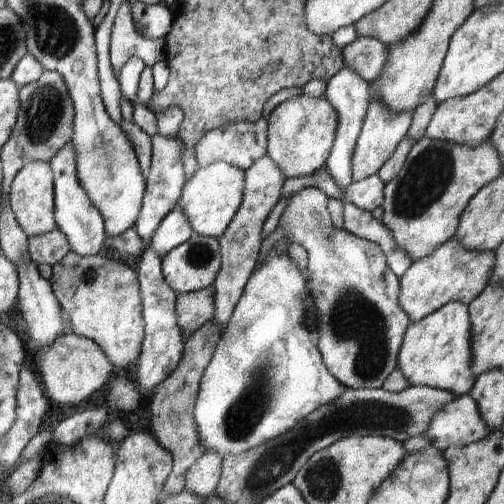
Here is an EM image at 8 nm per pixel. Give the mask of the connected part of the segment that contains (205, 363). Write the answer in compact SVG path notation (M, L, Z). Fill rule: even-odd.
M212 320L202 325L198 332L194 332L188 338L185 353L180 366L165 380L155 388L154 394L150 397L151 409L153 413L153 433L157 439L174 454L174 472L166 483L166 496L176 496L184 492L189 485L189 472L197 464L198 458L204 456L206 448L202 443L201 432L198 430L197 404L200 396L201 381L204 380L205 369L208 368L213 354L224 330L218 326L218 322Z

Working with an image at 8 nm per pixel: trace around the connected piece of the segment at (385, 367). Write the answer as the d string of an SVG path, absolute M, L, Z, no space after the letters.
M314 187L300 189L292 195L292 198L288 200L288 206L284 208L280 216L278 228L270 236L261 240L256 269L282 238L286 238L289 243L302 246L308 255L306 280L311 305L316 312L316 330L313 332L317 335L316 343L324 366L340 384L348 389L382 388L384 380L396 370L398 350L402 346L404 334L410 325L410 318L398 306L399 278L388 266L385 254L378 244L358 238L346 229L337 228L332 224L327 208L328 199L322 190Z

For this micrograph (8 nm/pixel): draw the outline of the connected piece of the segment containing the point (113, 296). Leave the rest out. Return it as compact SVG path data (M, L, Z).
M72 251L56 264L51 281L76 333L98 342L117 368L139 366L147 322L141 277L134 268L112 259L108 252L87 257Z

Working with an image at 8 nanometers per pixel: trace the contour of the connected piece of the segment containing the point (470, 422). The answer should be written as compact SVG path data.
M468 393L442 406L432 416L422 436L432 442L432 447L442 452L450 446L466 446L478 442L490 433L490 428L478 414L478 404Z

